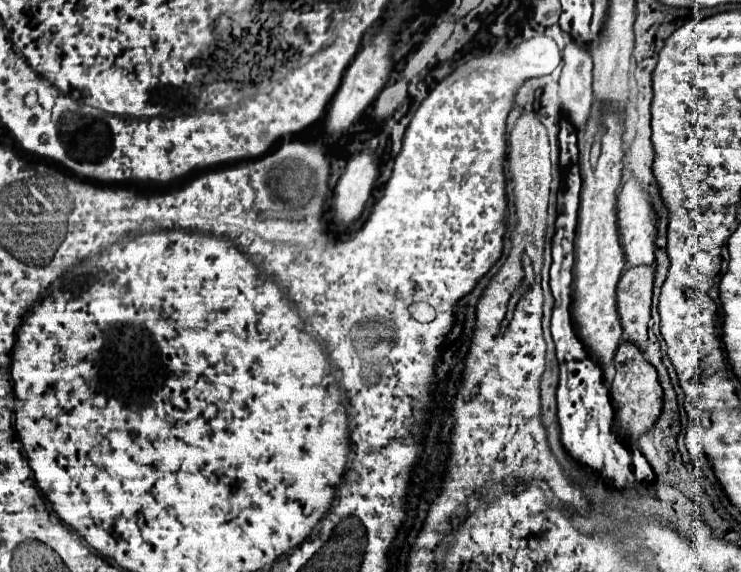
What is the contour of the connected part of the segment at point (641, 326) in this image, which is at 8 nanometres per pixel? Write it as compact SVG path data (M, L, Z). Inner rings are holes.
M654 265L632 267L620 277L616 289L616 307L624 339L634 343L642 351L646 349L648 341L646 331L650 321L652 281L654 281Z

